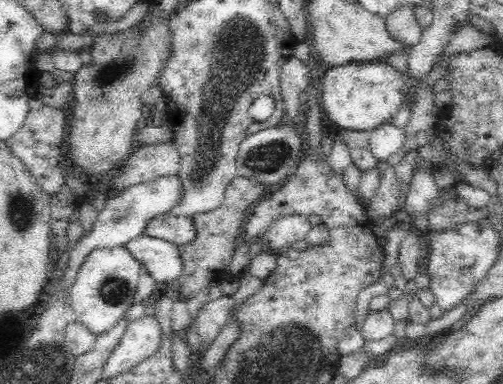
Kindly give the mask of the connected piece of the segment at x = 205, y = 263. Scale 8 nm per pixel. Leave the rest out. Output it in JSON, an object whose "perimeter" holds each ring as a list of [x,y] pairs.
{"perimeter":[[[236,175],[227,183],[227,187],[223,191],[223,201],[221,201],[219,207],[205,211],[205,213],[189,215],[193,220],[195,239],[185,243],[185,245],[175,244],[175,248],[181,256],[181,273],[178,279],[182,299],[188,300],[195,297],[199,291],[208,286],[207,281],[212,276],[218,276],[220,279],[223,276],[230,277],[230,275],[224,275],[223,269],[229,265],[229,261],[235,253],[235,239],[241,235],[248,211],[257,204],[259,199],[268,196],[269,189],[264,186],[261,182]]]}

